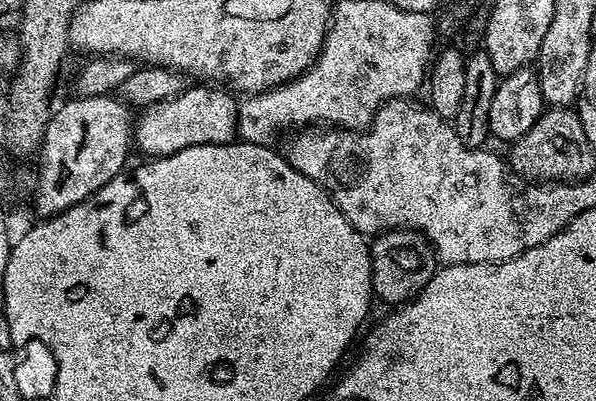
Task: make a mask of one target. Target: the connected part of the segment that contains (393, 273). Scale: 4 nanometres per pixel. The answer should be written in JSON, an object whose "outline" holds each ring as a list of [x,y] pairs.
{"outline":[[[388,229],[370,242],[371,287],[376,298],[399,307],[415,297],[429,283],[437,268],[435,250],[430,241],[414,229]]]}

